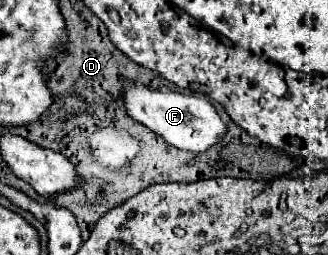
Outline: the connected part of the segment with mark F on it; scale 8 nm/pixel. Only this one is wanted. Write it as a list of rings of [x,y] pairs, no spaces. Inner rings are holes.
[[[133,81],[123,83],[123,101],[127,113],[149,127],[153,133],[163,137],[169,145],[177,149],[185,149],[191,153],[205,153],[207,149],[215,147],[221,137],[227,133],[227,125],[219,117],[217,109],[205,97],[197,97],[191,93],[173,93],[173,91],[155,91],[145,85],[135,85]]]

